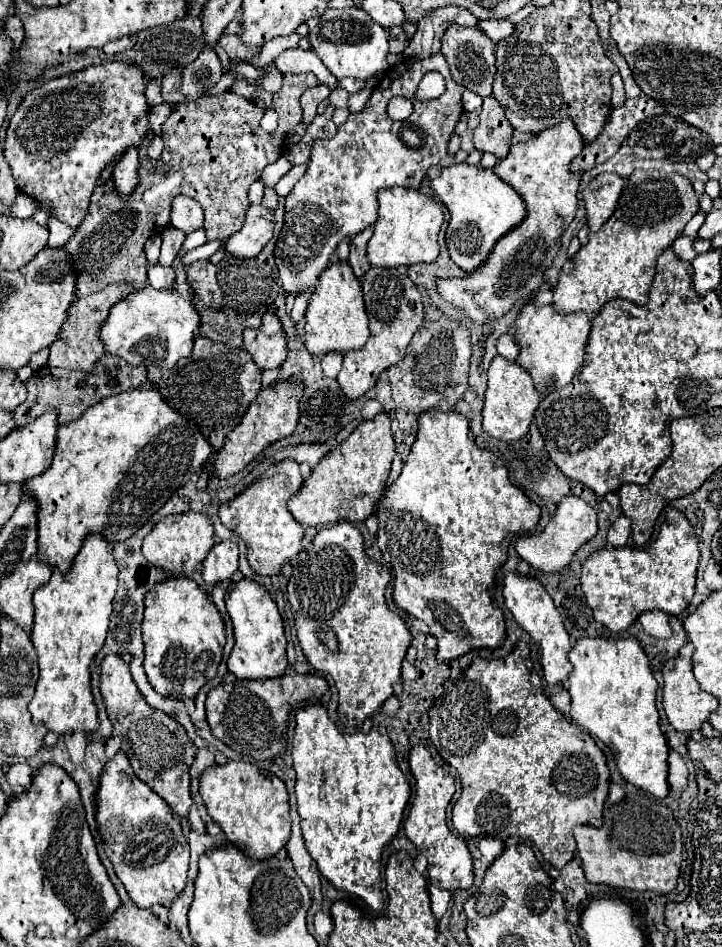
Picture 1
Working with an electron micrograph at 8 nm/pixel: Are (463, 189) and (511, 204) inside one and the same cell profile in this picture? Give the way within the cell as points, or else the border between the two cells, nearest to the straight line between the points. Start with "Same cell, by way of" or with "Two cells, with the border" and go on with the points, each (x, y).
Same cell, by way of (487, 195)

